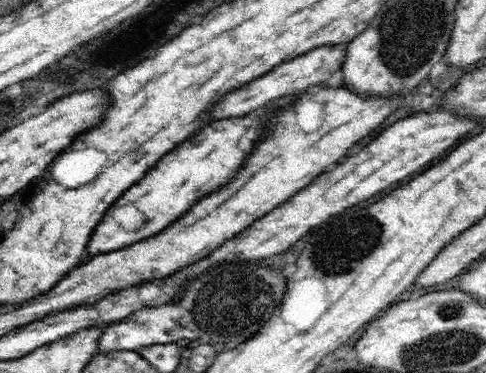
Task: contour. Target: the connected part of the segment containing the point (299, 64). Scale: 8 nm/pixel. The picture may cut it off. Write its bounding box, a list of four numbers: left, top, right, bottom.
[212,44,345,119]

